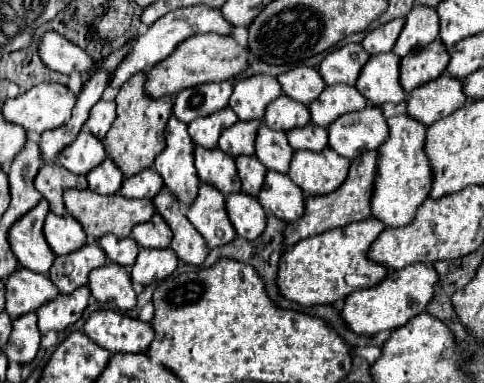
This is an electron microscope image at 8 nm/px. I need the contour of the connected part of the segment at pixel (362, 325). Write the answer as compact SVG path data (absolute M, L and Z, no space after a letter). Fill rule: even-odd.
M413 263L397 271L389 271L387 277L369 289L357 289L345 297L341 319L347 329L351 329L357 335L375 335L387 329L397 329L405 325L415 315L423 313L429 301L433 299L435 285L437 285L437 273L431 265L425 263Z

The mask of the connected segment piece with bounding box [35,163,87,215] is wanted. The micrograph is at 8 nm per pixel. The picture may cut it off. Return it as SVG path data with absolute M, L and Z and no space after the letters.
M43 165L35 177L35 187L43 195L45 201L49 201L49 209L55 215L65 213L63 205L63 191L69 187L75 189L87 189L87 179L85 175L73 175L61 165Z

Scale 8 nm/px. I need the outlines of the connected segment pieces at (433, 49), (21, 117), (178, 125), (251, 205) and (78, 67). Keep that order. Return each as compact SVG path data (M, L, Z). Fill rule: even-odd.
M433 41L421 47L419 51L407 53L399 65L401 87L409 93L415 87L421 87L437 79L445 71L447 63L449 63L449 55L441 41Z
M39 83L33 89L25 91L23 95L19 95L15 99L7 99L5 105L1 107L1 113L3 113L5 121L21 125L27 133L43 133L43 131L57 129L71 119L71 109L75 107L75 99L77 97L65 85Z
M171 115L165 127L165 143L167 147L155 159L155 169L169 191L183 205L191 205L201 181L193 165L193 141L187 133L187 123Z
M243 191L231 193L225 201L225 209L237 235L253 241L265 231L265 211L255 201L255 197Z
M47 31L41 35L37 53L45 67L63 75L71 75L73 71L85 75L93 67L93 59L83 49L55 31Z

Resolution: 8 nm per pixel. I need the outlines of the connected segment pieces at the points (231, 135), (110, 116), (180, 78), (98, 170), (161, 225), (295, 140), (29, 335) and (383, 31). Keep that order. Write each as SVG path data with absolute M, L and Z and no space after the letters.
M237 121L219 137L219 149L231 157L237 155L253 155L255 153L255 137L261 121Z
M99 101L97 105L93 105L93 109L89 111L89 119L87 119L87 127L89 131L101 139L105 137L105 133L111 129L115 119L115 103L113 101Z
M217 33L187 37L187 41L177 45L177 49L167 59L159 61L153 69L145 73L147 83L143 85L143 91L151 99L159 99L165 95L177 95L179 91L201 85L201 83L233 79L247 67L247 55L249 51L243 49L233 37L221 37Z
M107 157L101 165L97 165L93 171L89 171L89 189L101 195L113 195L119 193L123 183L123 173L115 167L115 163Z
M155 213L151 221L141 223L133 229L133 239L139 243L139 247L149 247L149 249L165 249L171 243L171 229L165 223L165 219Z
M305 125L287 131L287 141L289 145L299 151L299 149L309 149L309 151L321 151L327 147L327 129L319 125Z
M25 313L25 317L17 317L13 321L13 331L5 345L7 359L15 363L33 361L39 349L39 339L41 339L41 333L37 327L35 313Z
M393 19L389 23L369 31L361 45L369 55L391 51L395 41L397 41L397 37L399 37L399 33L401 33L401 29L403 29L403 19Z

